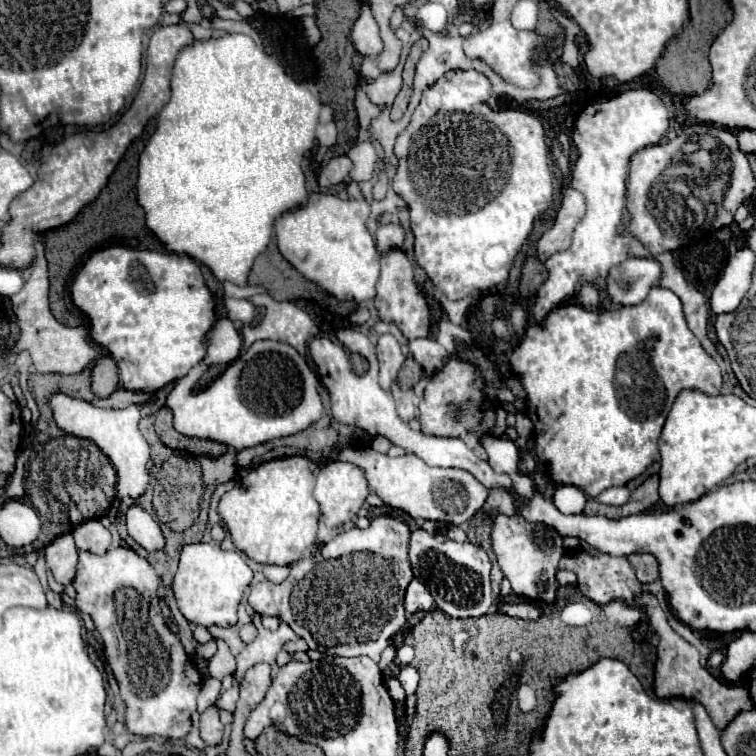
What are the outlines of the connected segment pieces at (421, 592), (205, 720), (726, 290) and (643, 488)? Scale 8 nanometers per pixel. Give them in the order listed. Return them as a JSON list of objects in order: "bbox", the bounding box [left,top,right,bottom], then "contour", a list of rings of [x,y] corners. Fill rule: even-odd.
[{"bbox":[404,578,434,612],"contour":[[[416,578],[410,582],[408,590],[406,590],[406,598],[404,598],[404,608],[406,612],[416,612],[416,610],[432,610],[434,608],[434,600],[430,596],[430,592],[424,588],[424,584],[420,584]]]},{"bbox":[200,706,224,746],"contour":[[[210,706],[204,714],[200,714],[200,736],[206,746],[216,746],[222,742],[224,724],[220,722],[218,712],[220,710],[216,706]]]},{"bbox":[710,246,754,314],"contour":[[[744,246],[728,256],[726,266],[712,290],[710,306],[712,314],[734,312],[750,288],[750,278],[754,270],[754,252]]]},{"bbox":[584,474,660,518],"contour":[[[652,474],[650,478],[646,478],[634,492],[632,492],[632,498],[628,504],[624,506],[602,506],[602,504],[596,504],[592,498],[586,502],[584,506],[584,514],[590,516],[590,514],[602,514],[606,518],[626,518],[630,514],[640,514],[640,512],[648,512],[652,508],[652,504],[656,504],[660,498],[658,498],[658,474]]]}]

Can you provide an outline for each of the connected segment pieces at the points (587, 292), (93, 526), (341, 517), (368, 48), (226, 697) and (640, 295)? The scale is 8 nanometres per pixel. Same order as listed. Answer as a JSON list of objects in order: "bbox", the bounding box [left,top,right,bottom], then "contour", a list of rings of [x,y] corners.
[{"bbox":[576,286,600,310],"contour":[[[594,286],[582,288],[582,290],[580,290],[580,296],[576,296],[576,298],[578,298],[578,302],[580,302],[584,308],[588,308],[588,310],[592,310],[592,308],[596,308],[596,306],[600,304],[600,296],[598,296],[598,290],[596,290]]]},{"bbox":[72,518,112,554],"contour":[[[96,518],[76,526],[72,536],[74,536],[78,550],[86,550],[86,552],[92,552],[92,554],[104,554],[110,548],[110,542],[112,542],[110,530],[104,528],[100,524],[100,520],[96,520]]]},{"bbox":[314,462,370,528],"contour":[[[330,462],[318,472],[314,498],[320,504],[322,520],[328,528],[342,528],[344,524],[352,522],[368,494],[370,494],[370,490],[368,490],[368,482],[364,480],[364,472],[360,472],[360,468],[356,468],[354,464]]]},{"bbox":[352,4,384,58],"contour":[[[368,4],[362,6],[360,18],[356,20],[356,24],[352,28],[352,44],[358,54],[370,56],[370,58],[376,58],[384,48],[380,32],[378,32],[378,24],[376,24]]]},{"bbox":[216,684,238,712],"contour":[[[234,684],[230,690],[222,692],[222,694],[216,698],[216,706],[222,708],[222,710],[228,710],[228,712],[234,712],[236,700],[238,700],[238,686]]]},{"bbox":[606,258,660,306],"contour":[[[628,258],[624,264],[612,268],[612,272],[606,278],[606,290],[612,302],[618,302],[622,306],[632,306],[640,304],[648,296],[650,288],[658,284],[658,280],[660,280],[660,264],[654,258]]]}]

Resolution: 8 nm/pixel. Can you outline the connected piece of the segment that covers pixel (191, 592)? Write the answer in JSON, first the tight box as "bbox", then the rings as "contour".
{"bbox":[172,544,252,626],"contour":[[[190,544],[180,552],[178,572],[174,576],[172,590],[178,600],[178,608],[190,624],[196,626],[234,626],[238,622],[238,604],[244,590],[252,582],[252,570],[240,552],[222,550],[210,544]]]}

